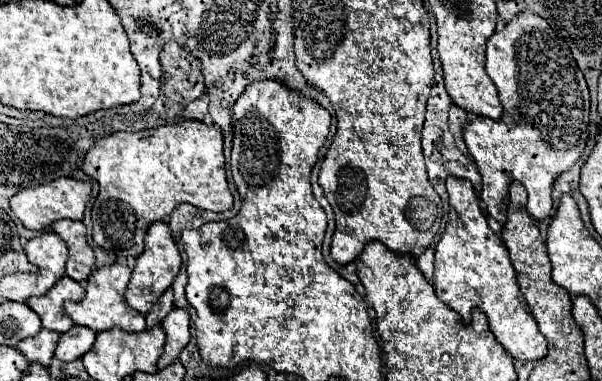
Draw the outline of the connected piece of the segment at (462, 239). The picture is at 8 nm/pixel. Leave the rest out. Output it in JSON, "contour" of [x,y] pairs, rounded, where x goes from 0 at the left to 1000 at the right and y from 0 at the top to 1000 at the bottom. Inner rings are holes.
{"contour":[[[746,462],[746,583],[723,651],[723,724],[719,756],[733,793],[766,824],[776,845],[786,808],[796,808],[812,835],[812,861],[826,898],[859,945],[895,945],[909,934],[905,882],[895,871],[892,845],[859,751],[859,724],[836,630],[812,598],[806,562],[796,546],[796,525],[779,472]],[[836,661],[836,667],[832,667]],[[842,667],[842,672],[839,672]]]}

